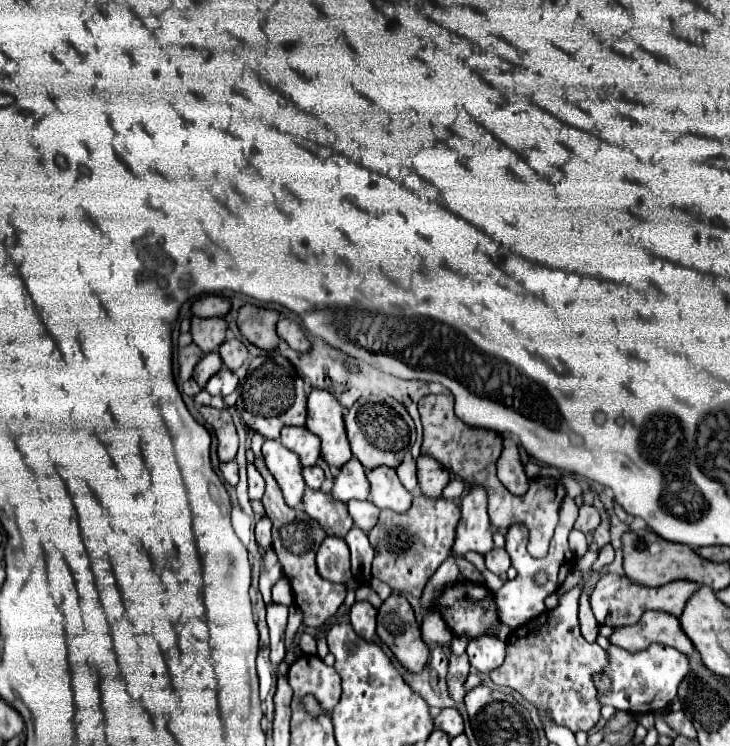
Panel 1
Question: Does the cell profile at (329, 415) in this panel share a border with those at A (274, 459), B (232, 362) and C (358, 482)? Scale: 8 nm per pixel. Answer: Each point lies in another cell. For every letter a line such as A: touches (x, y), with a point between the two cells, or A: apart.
A: apart
B: apart
C: touches (344, 464)

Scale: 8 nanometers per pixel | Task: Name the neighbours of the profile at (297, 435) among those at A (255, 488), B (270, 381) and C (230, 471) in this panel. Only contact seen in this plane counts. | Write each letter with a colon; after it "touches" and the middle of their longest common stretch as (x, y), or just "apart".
A: apart
B: touches (289, 425)
C: apart

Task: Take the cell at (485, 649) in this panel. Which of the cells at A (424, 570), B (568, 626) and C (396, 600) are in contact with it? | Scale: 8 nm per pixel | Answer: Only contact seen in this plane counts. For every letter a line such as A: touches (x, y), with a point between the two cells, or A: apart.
A: apart
B: touches (504, 658)
C: apart

